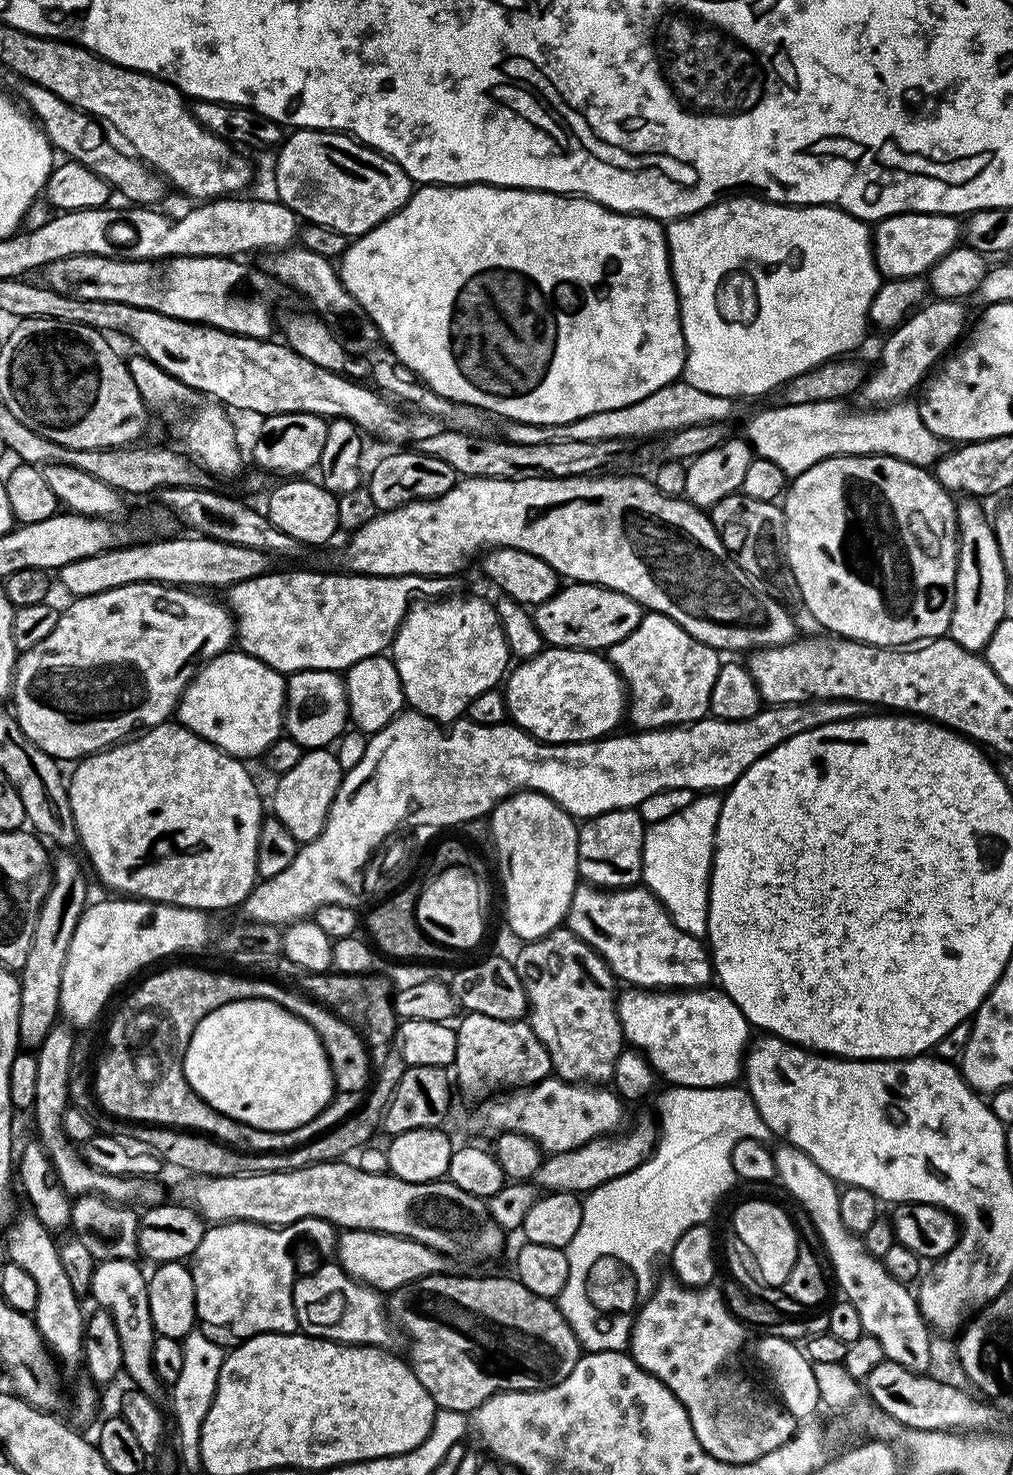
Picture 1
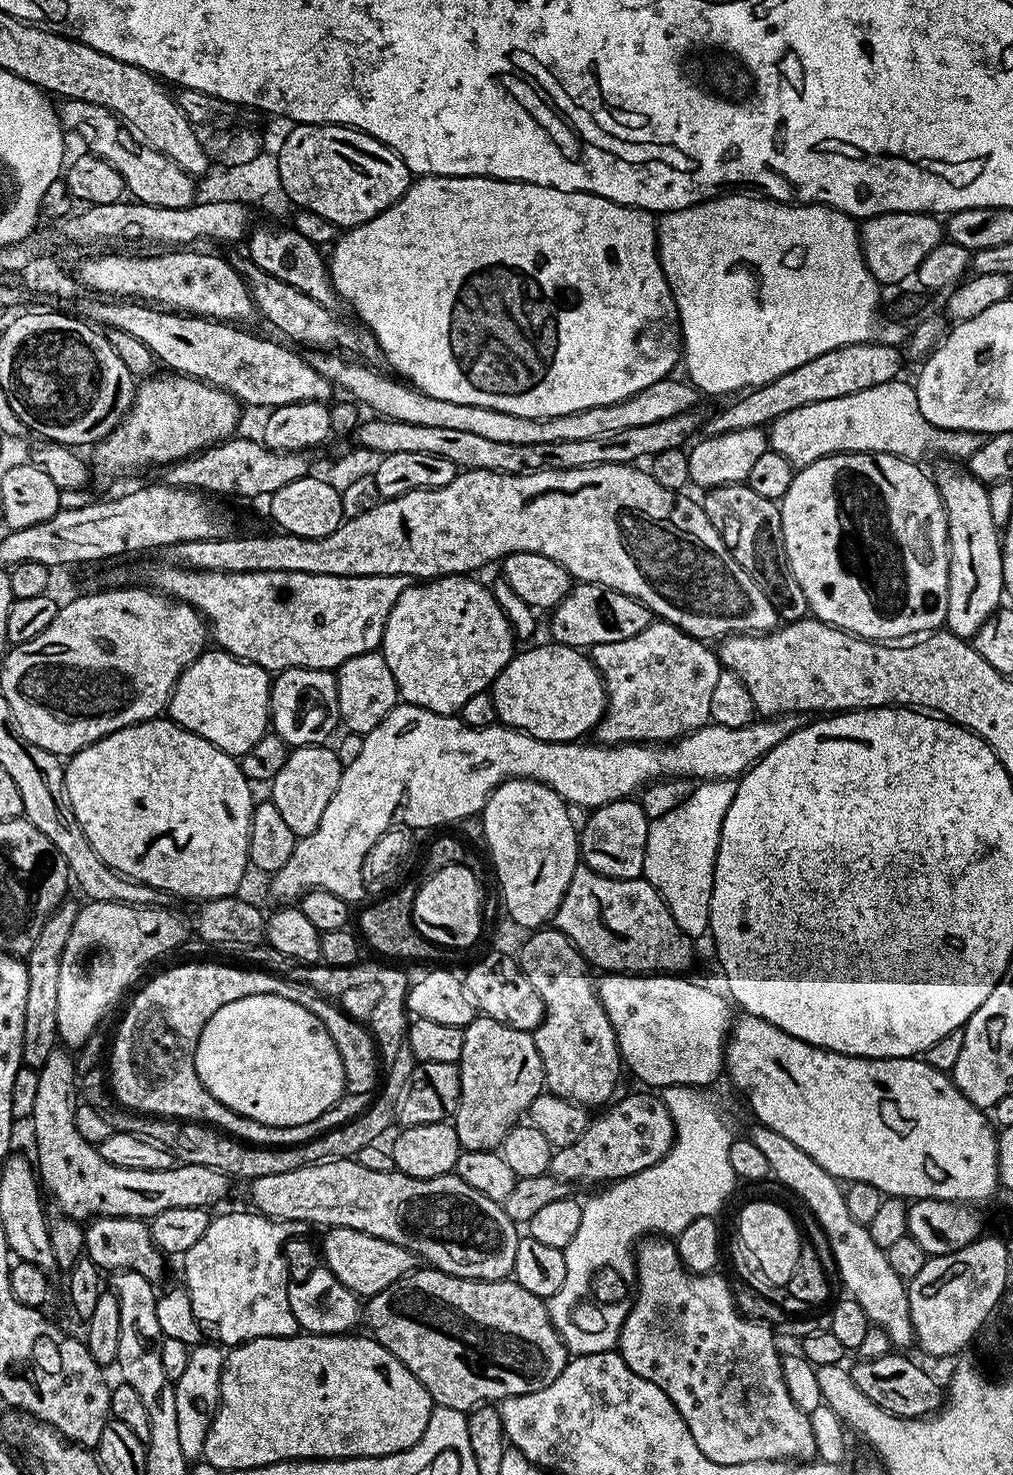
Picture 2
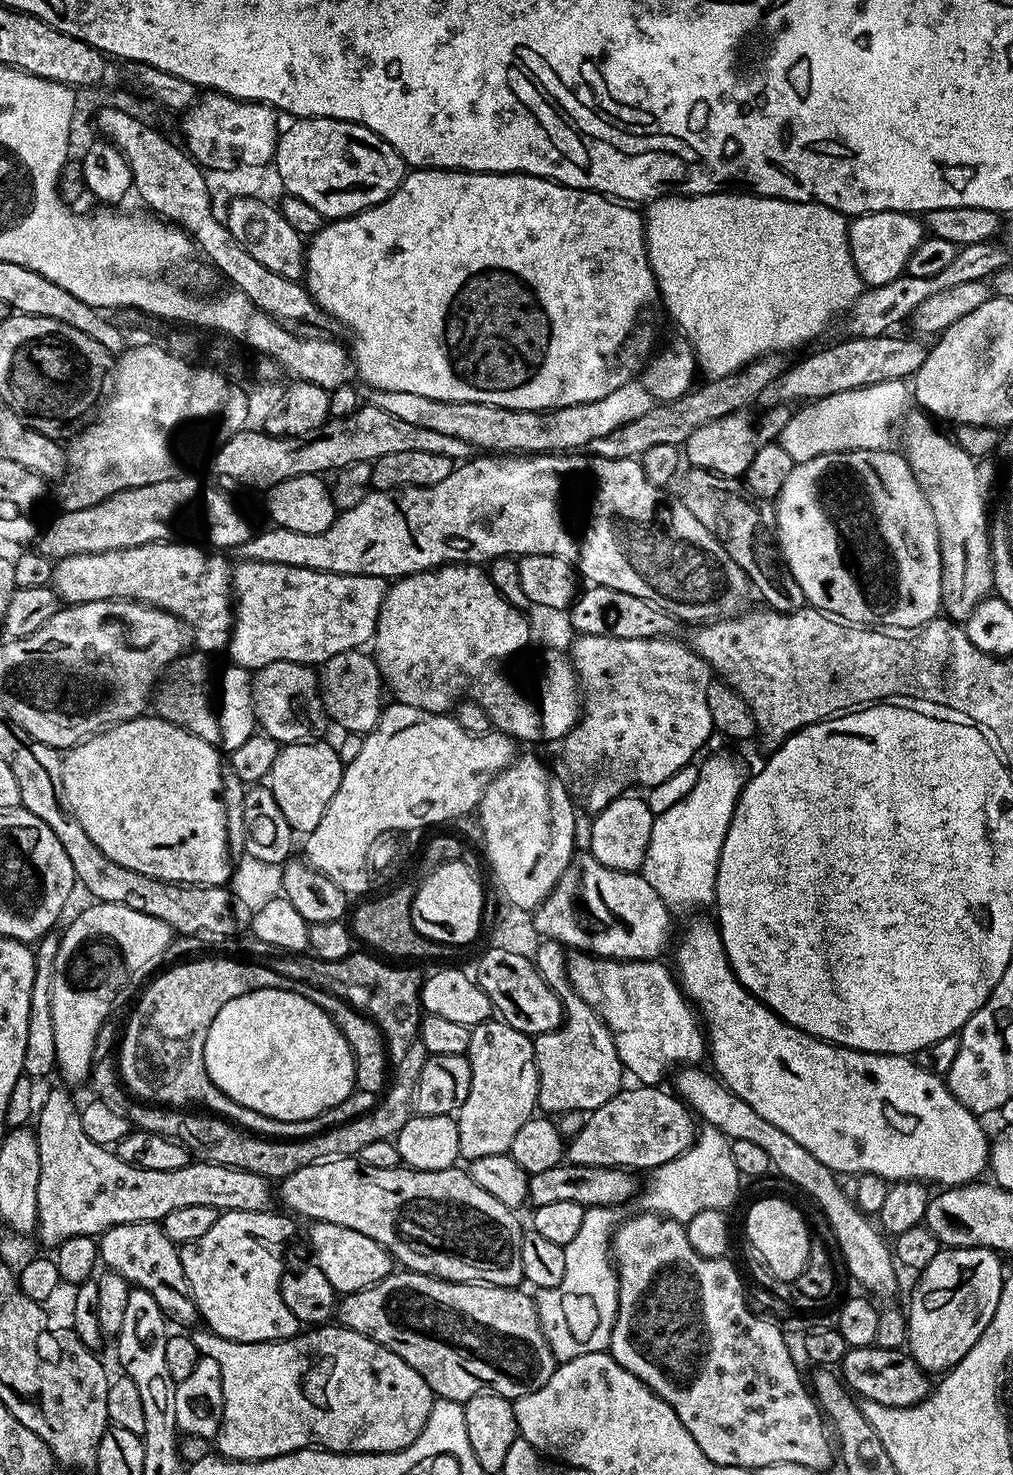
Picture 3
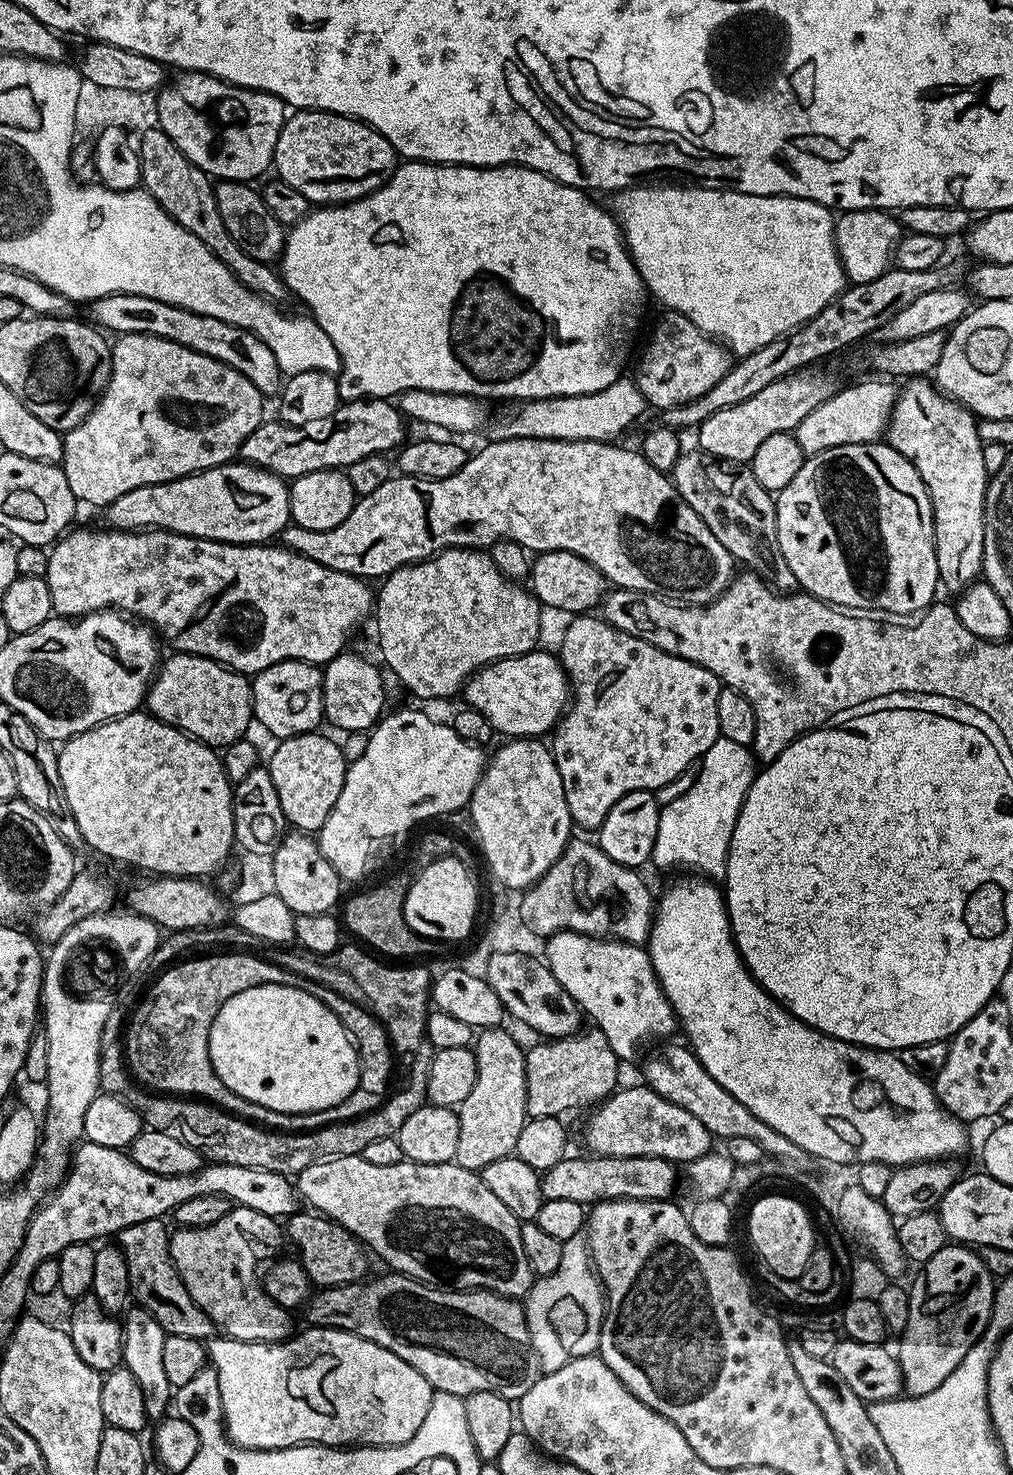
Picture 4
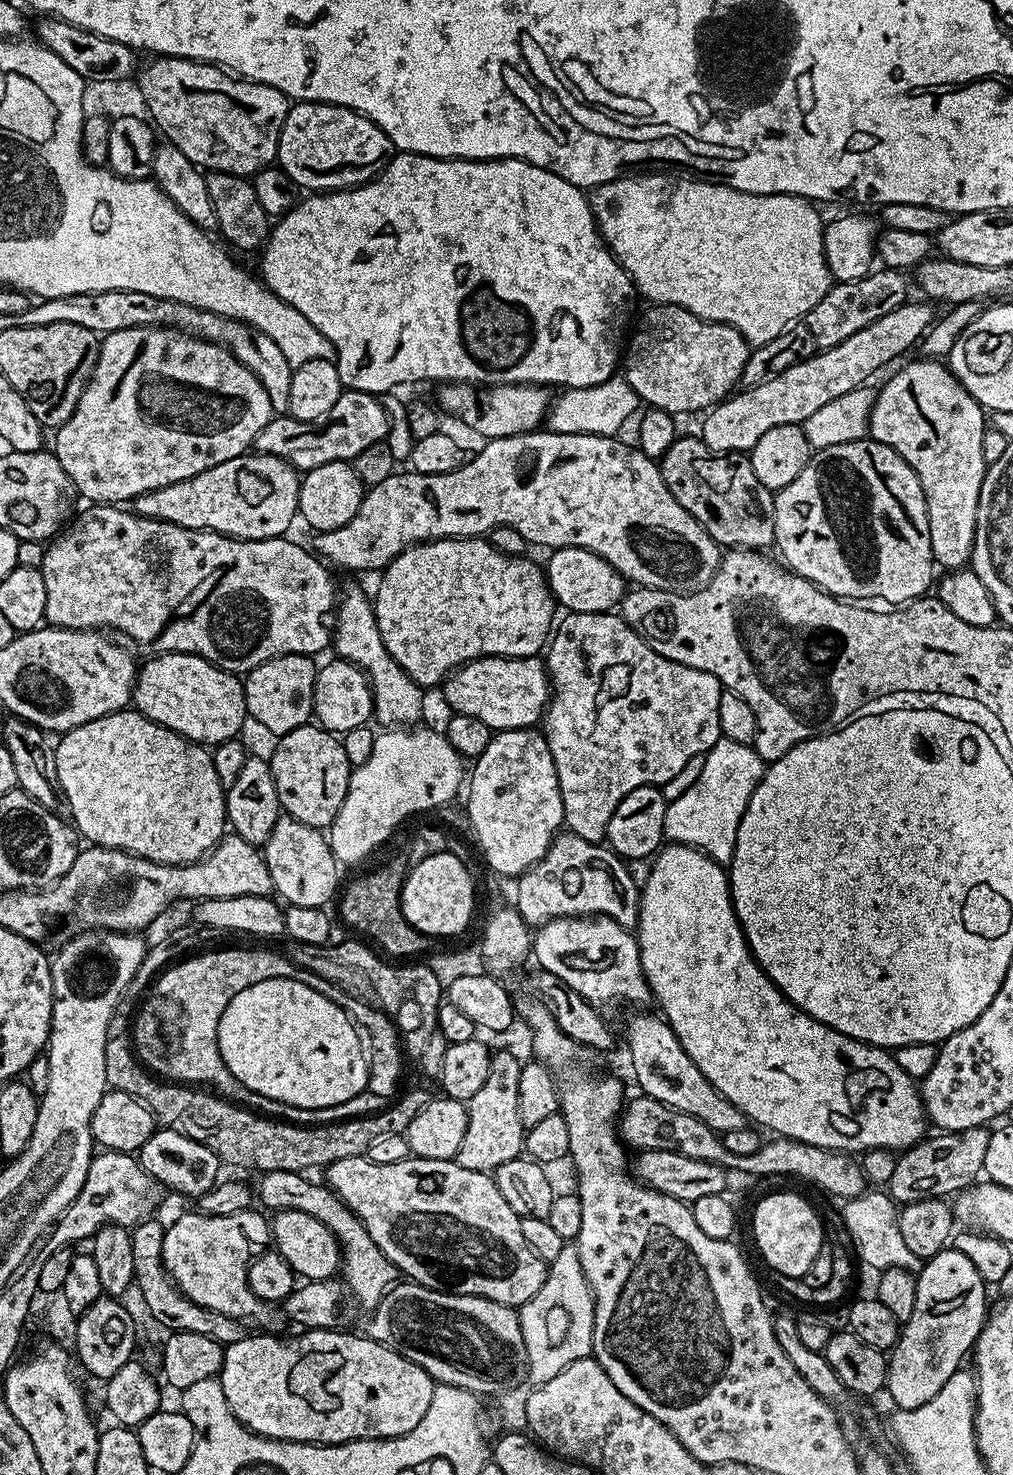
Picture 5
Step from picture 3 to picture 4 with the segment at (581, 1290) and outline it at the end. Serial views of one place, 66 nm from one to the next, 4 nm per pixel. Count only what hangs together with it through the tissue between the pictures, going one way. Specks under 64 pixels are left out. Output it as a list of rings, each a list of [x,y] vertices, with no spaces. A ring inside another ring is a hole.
[[[583,1235],[564,1241],[562,1246],[562,1262],[554,1274],[533,1279],[532,1288],[523,1301],[526,1322],[530,1330],[530,1338],[534,1342],[534,1350],[538,1350],[540,1367],[544,1372],[553,1372],[574,1358],[593,1355],[600,1347],[602,1322],[604,1321],[604,1305],[606,1297],[599,1276],[592,1266],[592,1257],[588,1250],[587,1239]]]

